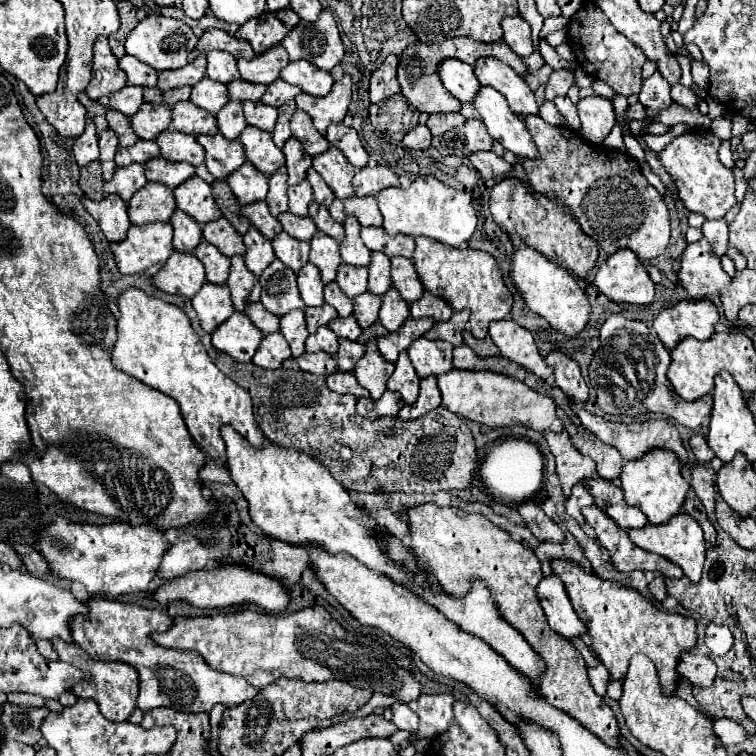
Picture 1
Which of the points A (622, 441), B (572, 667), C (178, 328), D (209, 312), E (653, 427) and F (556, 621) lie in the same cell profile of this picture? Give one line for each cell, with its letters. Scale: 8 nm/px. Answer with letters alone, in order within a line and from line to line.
A E
B
C
D
F

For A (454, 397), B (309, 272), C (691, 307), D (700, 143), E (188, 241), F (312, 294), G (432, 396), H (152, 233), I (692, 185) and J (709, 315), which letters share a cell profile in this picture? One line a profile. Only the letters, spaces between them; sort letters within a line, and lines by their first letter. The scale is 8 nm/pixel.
A
B F
C J
D I
E
G
H

